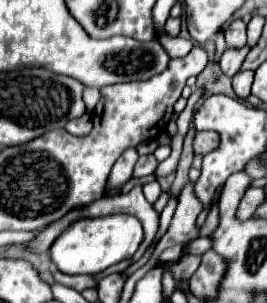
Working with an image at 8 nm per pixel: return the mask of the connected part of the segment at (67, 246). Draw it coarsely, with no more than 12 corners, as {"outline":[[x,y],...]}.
{"outline":[[131,214],[71,222],[51,244],[63,274],[99,274],[143,242]]}

